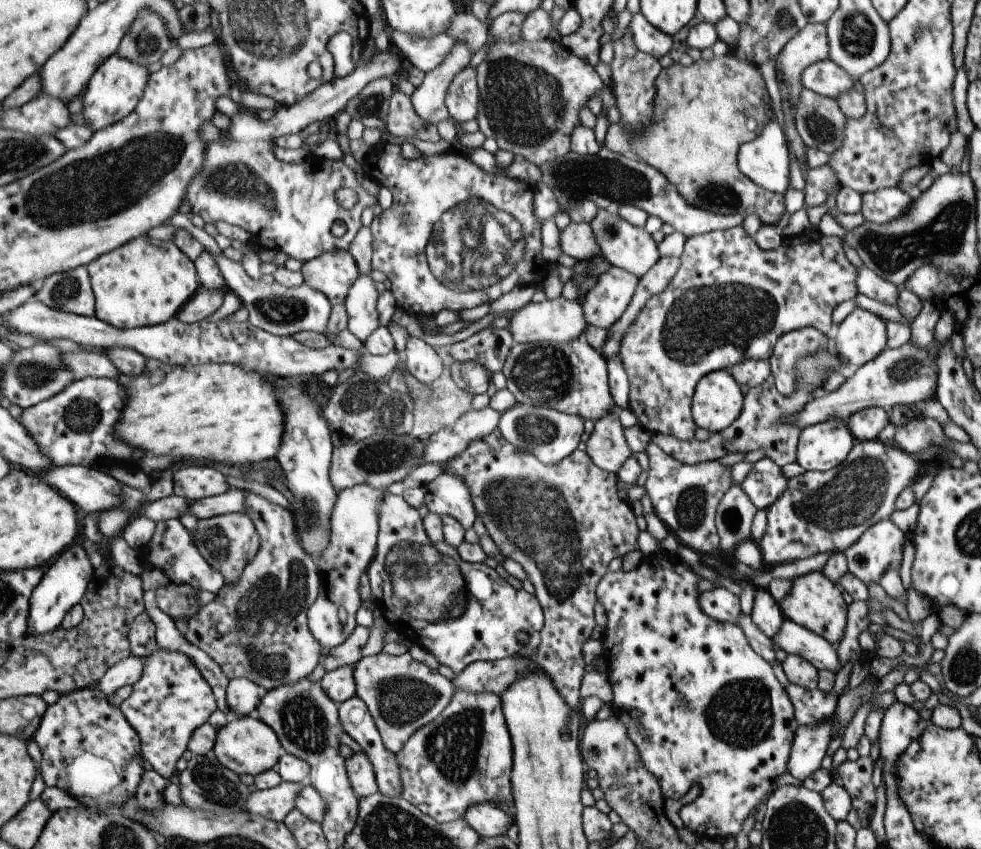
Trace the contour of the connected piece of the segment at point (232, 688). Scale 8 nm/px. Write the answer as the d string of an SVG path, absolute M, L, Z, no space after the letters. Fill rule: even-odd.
M247 678L228 680L224 688L227 708L231 710L229 717L248 716L249 712L259 704L262 691Z

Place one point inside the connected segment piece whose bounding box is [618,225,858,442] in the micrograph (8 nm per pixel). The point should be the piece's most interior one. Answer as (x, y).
(729, 300)

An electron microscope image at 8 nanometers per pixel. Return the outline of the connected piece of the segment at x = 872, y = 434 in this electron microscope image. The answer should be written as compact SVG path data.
M871 407L851 414L846 426L856 441L867 441L877 439L878 433L888 422L885 410Z

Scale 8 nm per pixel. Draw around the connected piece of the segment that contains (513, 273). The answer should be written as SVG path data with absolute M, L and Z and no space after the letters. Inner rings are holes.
M385 142L369 150L365 161L362 163L362 170L364 173L368 173L371 170L371 175L368 175L368 177L377 184L383 184L383 186L389 188L389 192L392 195L392 202L389 208L382 210L378 216L374 216L369 226L372 236L370 269L382 271L386 274L391 284L389 290L394 298L395 308L408 315L431 318L443 309L459 313L464 309L479 305L484 306L494 302L497 298L515 288L515 286L535 286L549 273L550 263L544 260L541 254L540 228L543 222L537 222L535 216L533 216L533 192L530 184L521 183L519 180L511 180L511 178L505 178L505 176L485 174L466 155L453 151L435 156L405 159L401 154L399 146Z

